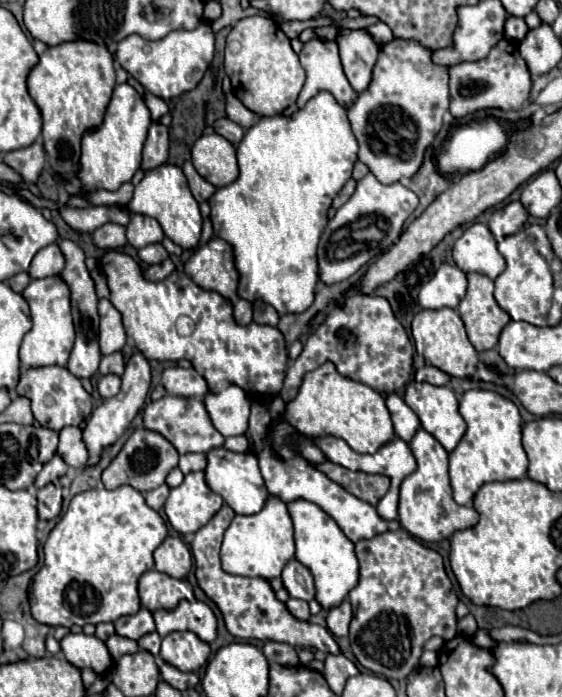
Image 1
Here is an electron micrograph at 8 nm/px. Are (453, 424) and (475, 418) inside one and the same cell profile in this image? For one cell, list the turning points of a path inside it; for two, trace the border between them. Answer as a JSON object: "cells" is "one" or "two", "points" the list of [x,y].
{"cells":"two","points":[[449,454],[458,446],[467,429],[466,422],[459,412],[459,400]]}

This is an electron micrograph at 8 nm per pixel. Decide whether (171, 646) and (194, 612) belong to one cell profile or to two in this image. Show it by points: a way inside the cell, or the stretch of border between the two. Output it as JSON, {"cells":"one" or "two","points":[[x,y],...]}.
{"cells":"two","points":[[163,638],[174,631],[192,631],[202,641],[210,644]]}

